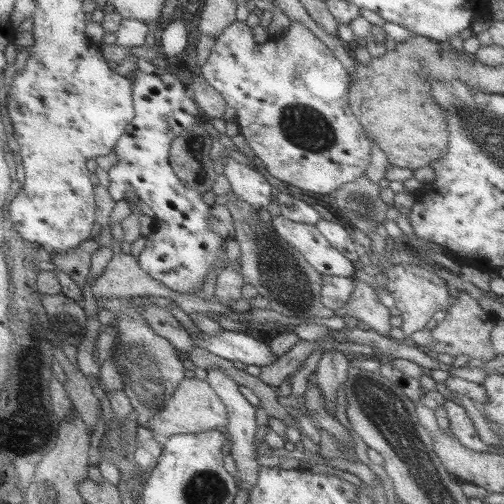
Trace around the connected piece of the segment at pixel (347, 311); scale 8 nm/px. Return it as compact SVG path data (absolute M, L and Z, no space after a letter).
M351 276L350 280L353 282L353 291L349 301L341 309L333 311L333 315L351 315L360 321L361 327L380 336L387 336L391 328L389 309L377 300L374 288L357 280L355 276Z

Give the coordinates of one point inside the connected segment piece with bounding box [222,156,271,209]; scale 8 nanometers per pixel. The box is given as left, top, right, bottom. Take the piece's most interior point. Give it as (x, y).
(250, 186)

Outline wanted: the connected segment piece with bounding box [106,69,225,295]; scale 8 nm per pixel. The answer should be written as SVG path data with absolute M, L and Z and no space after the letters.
M135 69L131 84L133 118L127 123L121 136L117 139L112 148L113 154L117 157L117 163L108 171L109 186L106 190L109 196L117 202L123 199L126 192L135 192L139 200L143 200L152 211L155 218L155 228L149 231L145 238L145 245L137 256L137 266L147 276L157 283L165 286L179 295L191 295L195 287L202 288L203 281L211 269L215 269L215 274L224 268L225 262L221 262L221 252L224 240L210 231L208 227L208 216L210 216L210 206L203 202L201 193L189 188L173 172L169 166L168 156L171 141L182 130L187 130L194 124L206 121L193 99L187 95L187 88L171 74L144 74L139 69Z

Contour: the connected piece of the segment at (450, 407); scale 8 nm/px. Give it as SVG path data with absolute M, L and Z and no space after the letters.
M445 401L441 407L444 409L447 419L449 421L448 432L468 449L475 452L497 453L497 447L494 445L485 445L475 433L473 425L465 410L461 406L457 406L451 401Z

